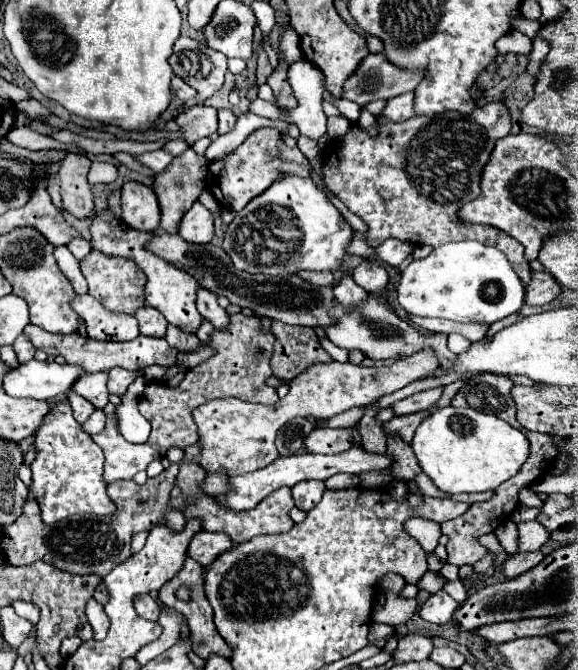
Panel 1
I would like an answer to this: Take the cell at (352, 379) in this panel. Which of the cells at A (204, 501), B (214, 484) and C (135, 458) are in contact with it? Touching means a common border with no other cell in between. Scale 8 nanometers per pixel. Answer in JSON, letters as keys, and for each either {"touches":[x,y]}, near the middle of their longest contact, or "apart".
{"A":{"touches":[202,467]},"B":{"touches":[220,473]},"C":{"touches":[226,397]}}

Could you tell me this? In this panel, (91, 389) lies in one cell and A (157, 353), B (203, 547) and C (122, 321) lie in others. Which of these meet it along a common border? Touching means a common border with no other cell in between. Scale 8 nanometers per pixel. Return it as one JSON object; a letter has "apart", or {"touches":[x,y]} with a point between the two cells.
{"A":{"touches":[96,372]},"B":"apart","C":"apart"}

